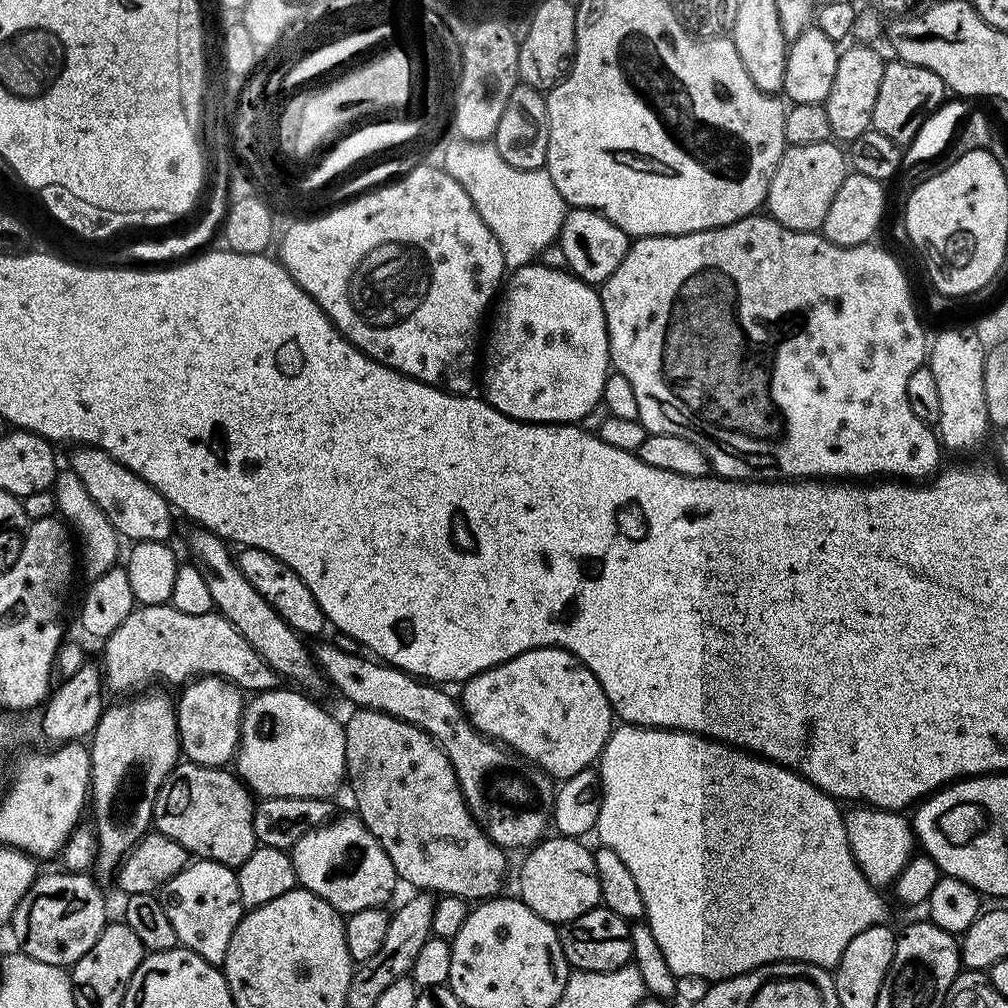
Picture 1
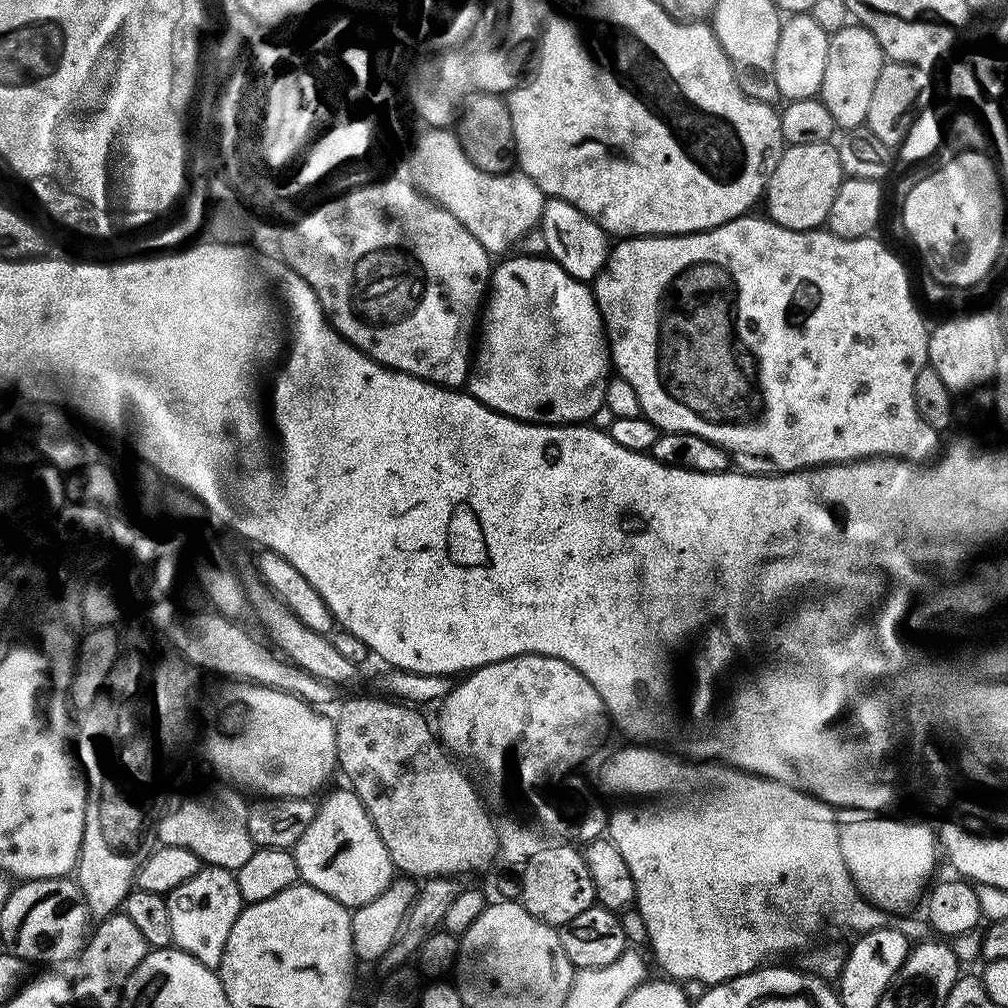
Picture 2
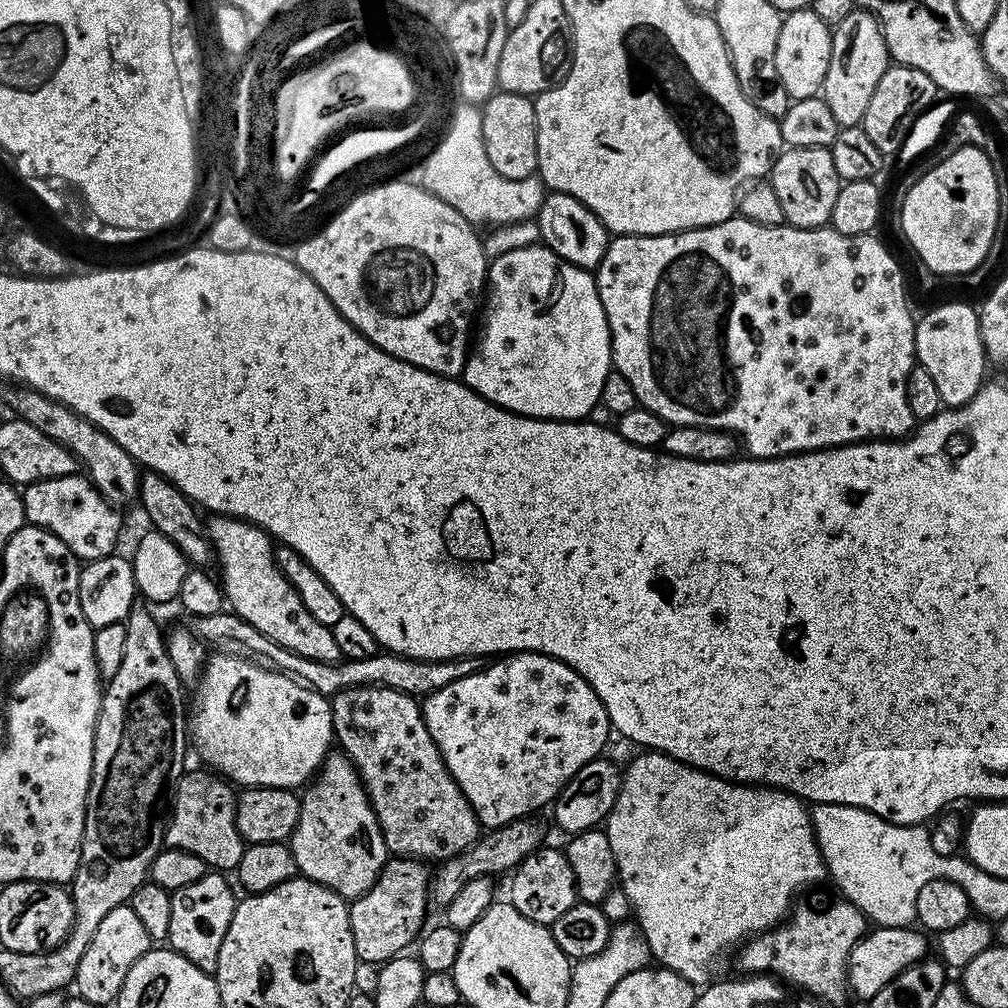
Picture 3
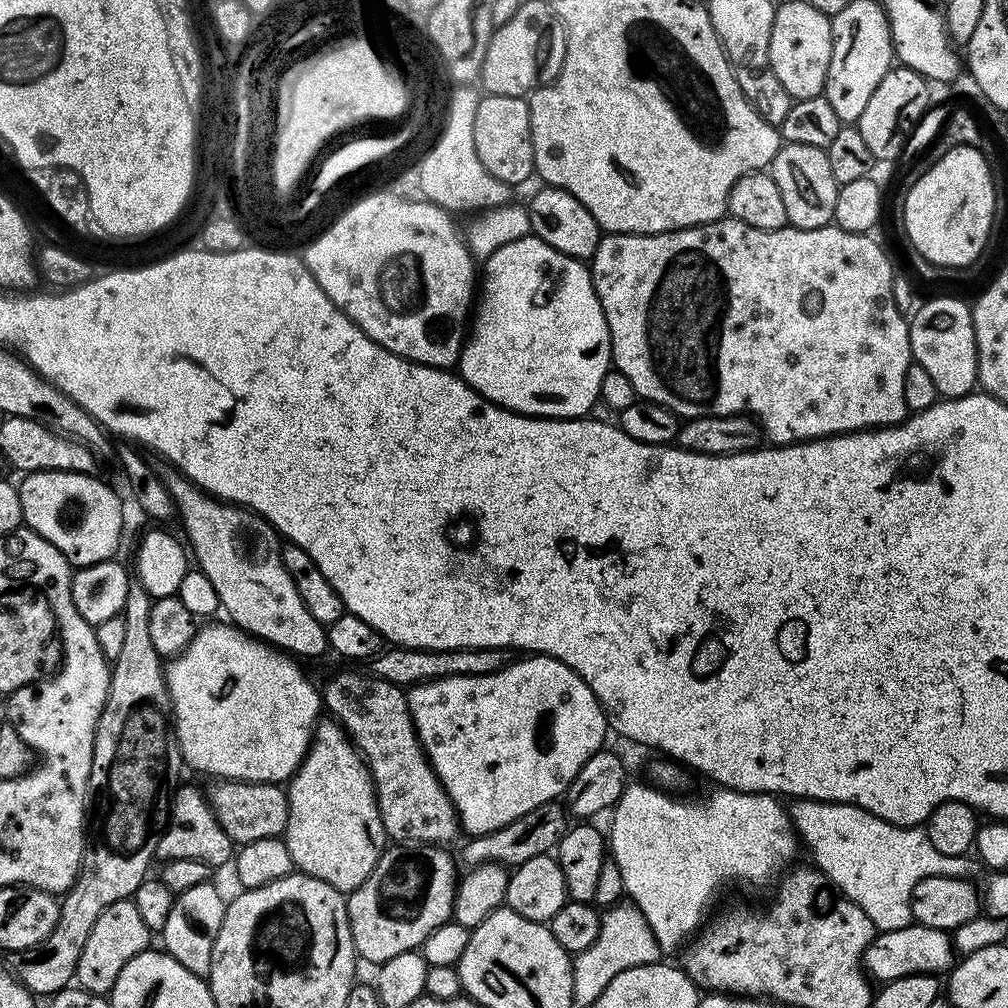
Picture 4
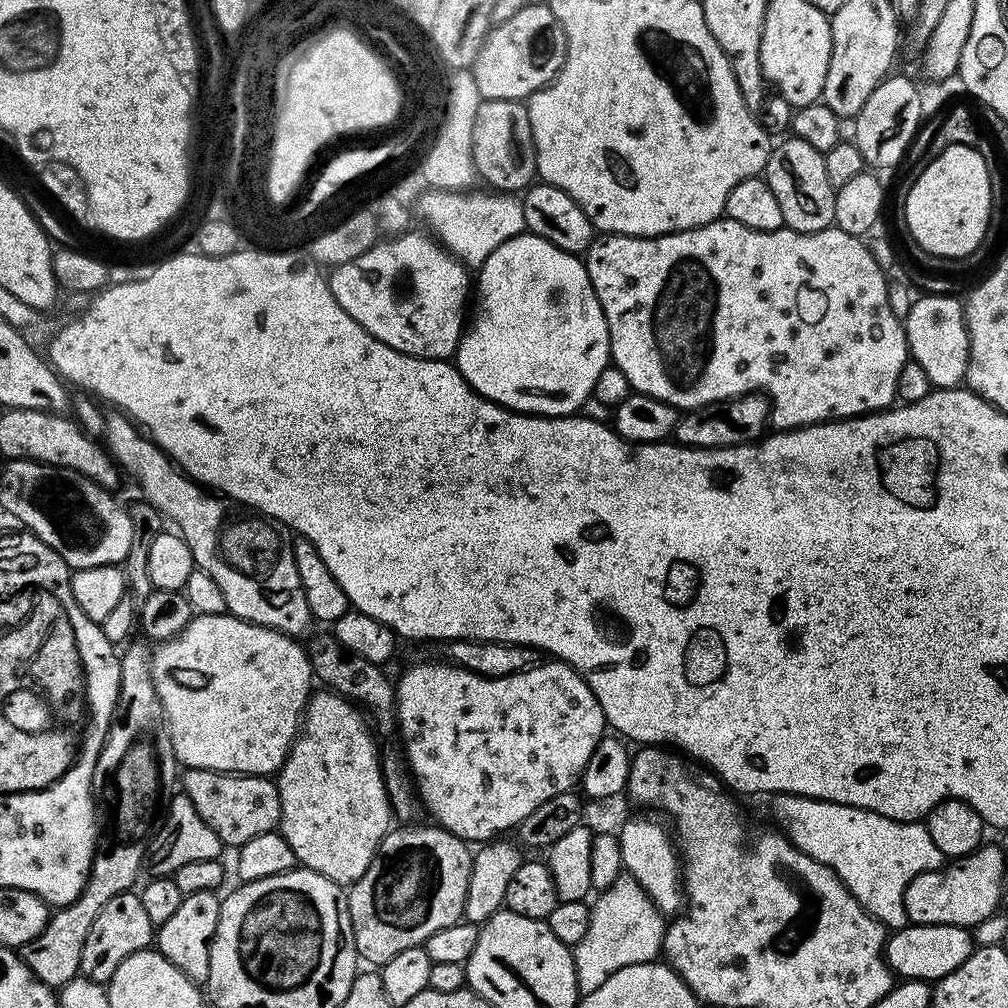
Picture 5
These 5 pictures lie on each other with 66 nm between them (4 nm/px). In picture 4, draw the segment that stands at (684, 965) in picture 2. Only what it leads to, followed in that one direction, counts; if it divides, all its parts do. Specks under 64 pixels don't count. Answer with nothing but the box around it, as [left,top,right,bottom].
[610,783,798,954]

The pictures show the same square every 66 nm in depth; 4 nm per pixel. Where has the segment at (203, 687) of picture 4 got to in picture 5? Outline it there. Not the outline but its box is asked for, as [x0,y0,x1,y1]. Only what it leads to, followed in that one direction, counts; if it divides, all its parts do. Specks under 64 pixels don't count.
[150,614,314,777]

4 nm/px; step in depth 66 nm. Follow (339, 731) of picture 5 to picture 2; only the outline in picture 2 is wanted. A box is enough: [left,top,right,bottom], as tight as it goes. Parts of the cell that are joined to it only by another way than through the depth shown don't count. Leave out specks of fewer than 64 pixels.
[294,788,394,910]

